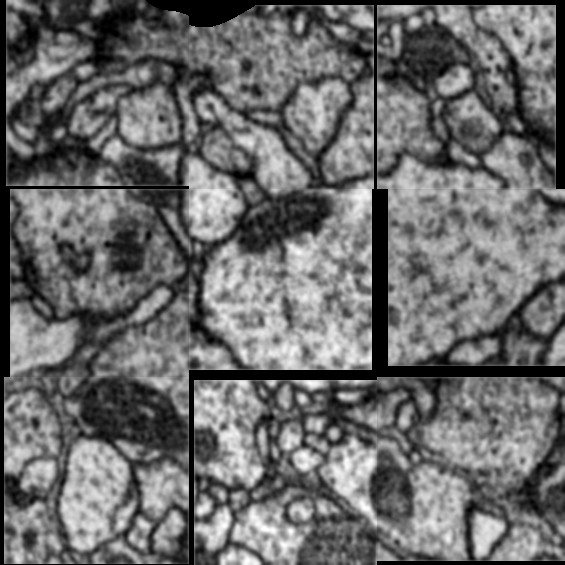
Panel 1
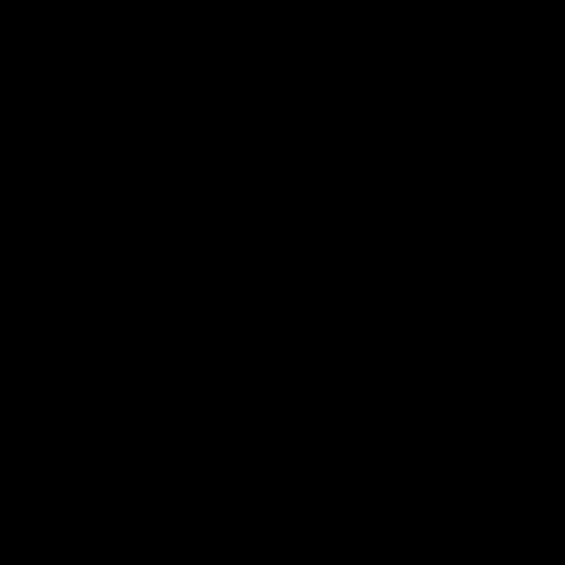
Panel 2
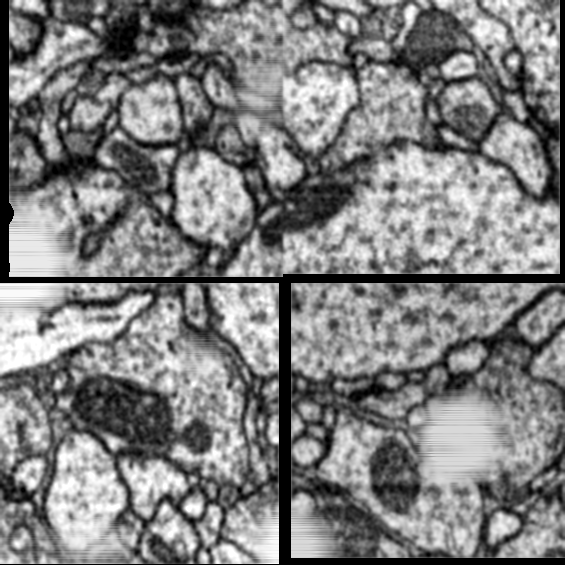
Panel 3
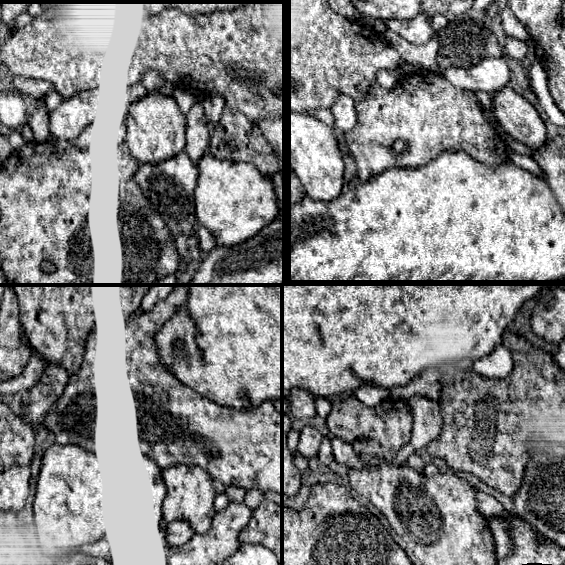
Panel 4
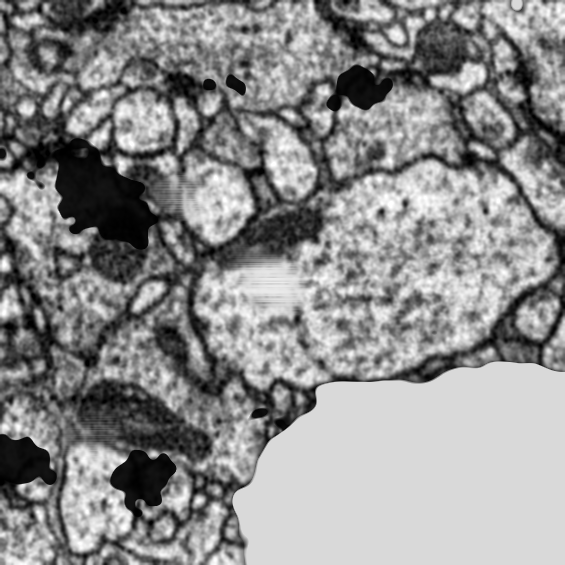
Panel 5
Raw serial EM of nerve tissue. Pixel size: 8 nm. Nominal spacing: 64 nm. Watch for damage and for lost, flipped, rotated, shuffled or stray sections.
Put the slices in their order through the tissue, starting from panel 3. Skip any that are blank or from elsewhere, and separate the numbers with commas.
3, 1, 5, 4

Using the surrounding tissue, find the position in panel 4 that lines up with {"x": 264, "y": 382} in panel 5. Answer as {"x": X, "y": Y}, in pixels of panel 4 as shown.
{"x": 274, "y": 386}

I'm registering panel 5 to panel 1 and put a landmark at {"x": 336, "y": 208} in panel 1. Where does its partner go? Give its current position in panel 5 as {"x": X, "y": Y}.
{"x": 341, "y": 215}

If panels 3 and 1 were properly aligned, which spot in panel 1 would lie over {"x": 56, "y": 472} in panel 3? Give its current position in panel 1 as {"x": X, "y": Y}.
{"x": 64, "y": 473}

